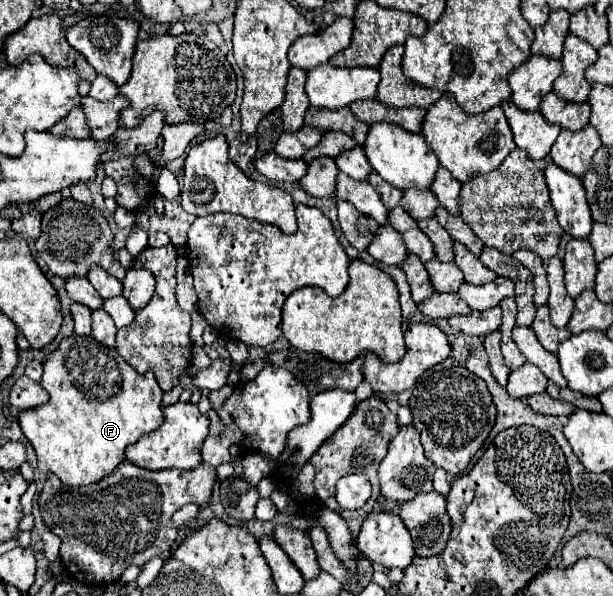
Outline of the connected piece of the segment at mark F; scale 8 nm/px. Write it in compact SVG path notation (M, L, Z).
M71 335L63 339L59 349L47 355L47 361L43 363L41 385L49 391L49 403L21 411L19 425L37 453L39 471L57 475L65 485L91 485L111 475L119 463L125 461L125 449L163 423L163 391L153 373L139 375L133 367L123 363L123 357L119 357L115 349L101 345L93 337Z

